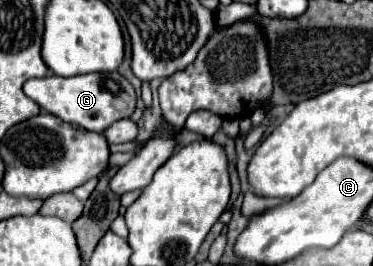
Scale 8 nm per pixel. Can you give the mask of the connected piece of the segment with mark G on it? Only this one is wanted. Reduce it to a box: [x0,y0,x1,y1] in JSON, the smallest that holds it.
[23,73,135,133]

